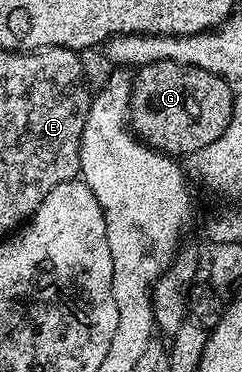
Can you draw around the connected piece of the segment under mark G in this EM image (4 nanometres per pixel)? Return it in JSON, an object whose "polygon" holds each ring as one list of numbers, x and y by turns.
{"polygon":[[156,61,150,63,150,71,142,79,133,79,133,87,138,90,138,108,132,112,132,131,147,147,171,157,198,153,198,87,194,87,194,68,182,71,176,61]]}

